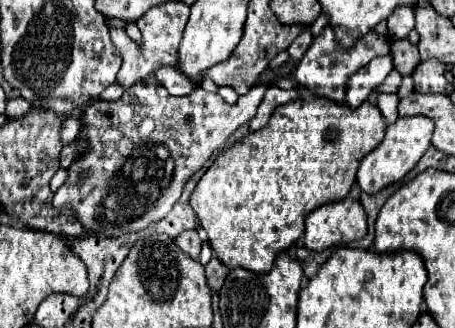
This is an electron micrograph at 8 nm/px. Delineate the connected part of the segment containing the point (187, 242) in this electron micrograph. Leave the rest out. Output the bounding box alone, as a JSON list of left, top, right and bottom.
[177,231,201,259]

